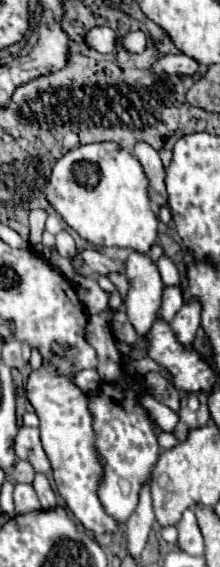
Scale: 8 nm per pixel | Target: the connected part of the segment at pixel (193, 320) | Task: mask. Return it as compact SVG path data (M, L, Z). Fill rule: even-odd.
M197 298L187 300L171 320L175 334L183 344L191 344L195 340L199 324L201 324L201 302Z

